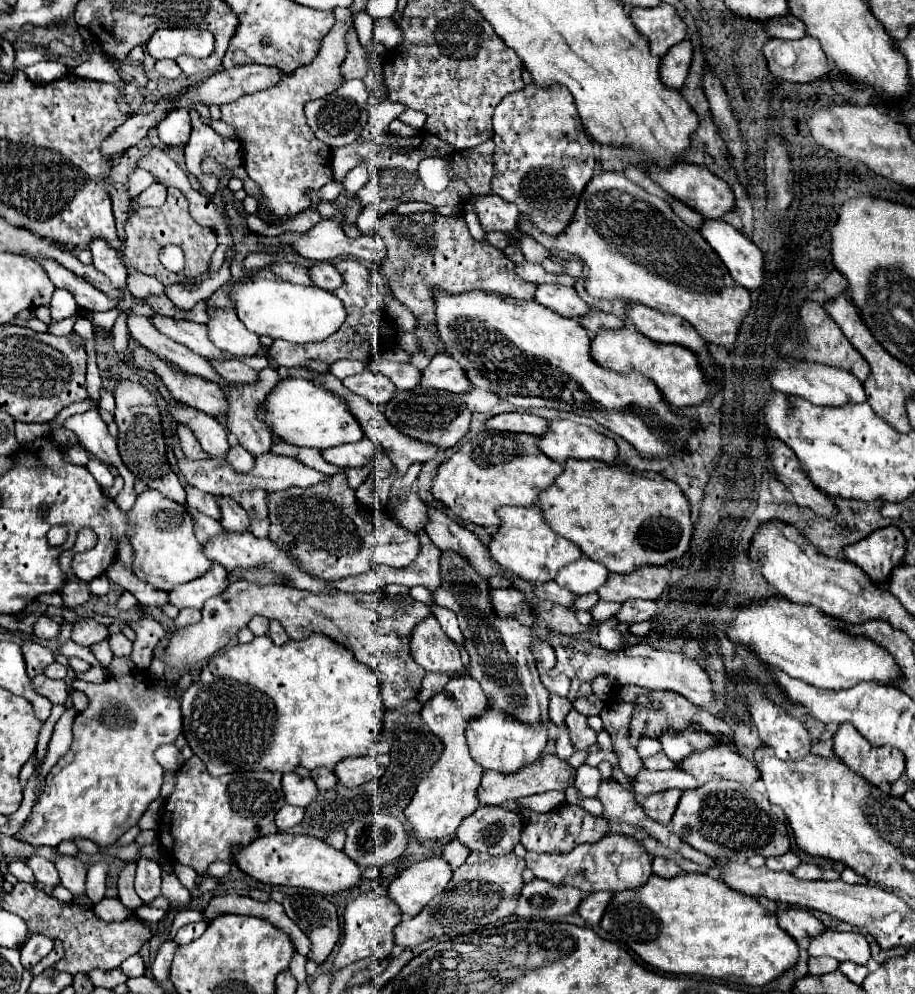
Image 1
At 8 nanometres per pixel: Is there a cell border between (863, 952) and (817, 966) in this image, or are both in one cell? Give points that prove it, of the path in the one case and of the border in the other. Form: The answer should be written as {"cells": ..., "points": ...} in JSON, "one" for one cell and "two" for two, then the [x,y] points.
{"cells":"two","points":[[810,957],[828,956],[834,958],[835,960],[838,960],[840,963]]}

